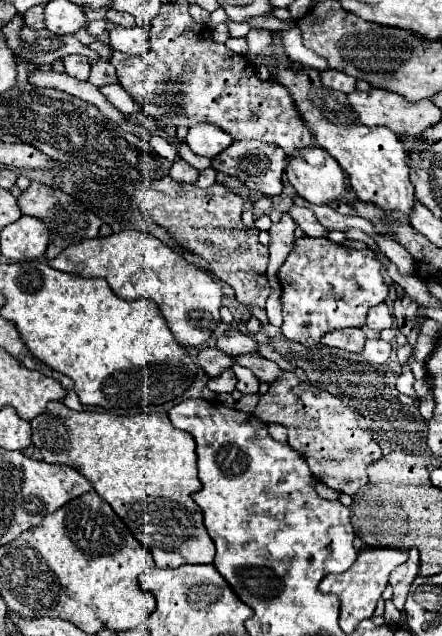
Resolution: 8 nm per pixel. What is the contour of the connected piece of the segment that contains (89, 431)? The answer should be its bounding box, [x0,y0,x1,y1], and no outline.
[32,401,214,569]

